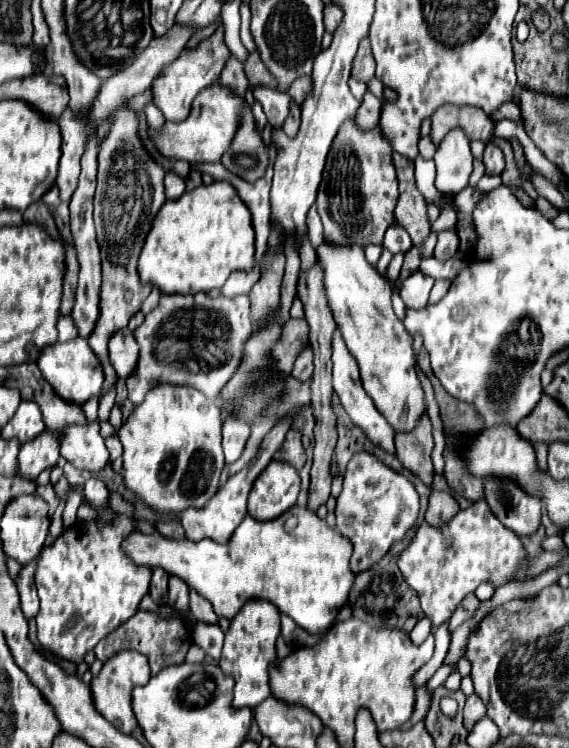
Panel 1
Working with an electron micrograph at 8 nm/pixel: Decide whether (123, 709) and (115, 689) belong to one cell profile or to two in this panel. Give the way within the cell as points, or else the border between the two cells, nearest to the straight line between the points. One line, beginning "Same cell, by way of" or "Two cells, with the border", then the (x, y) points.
Same cell, by way of (122, 699)

